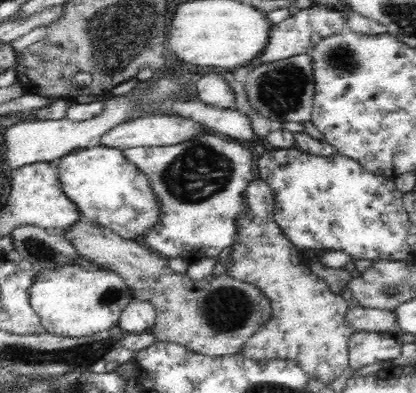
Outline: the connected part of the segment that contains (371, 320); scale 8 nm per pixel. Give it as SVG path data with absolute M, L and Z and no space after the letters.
M355 306L350 308L348 322L356 327L356 331L366 330L374 333L398 333L398 315L396 311L381 308Z

